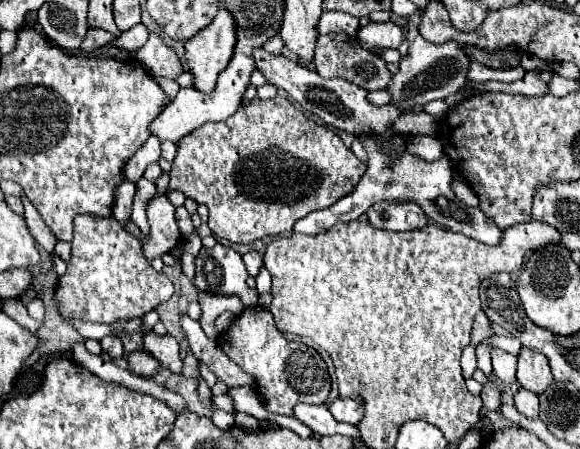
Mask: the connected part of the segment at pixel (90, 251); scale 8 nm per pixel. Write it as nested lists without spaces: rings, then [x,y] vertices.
[[[78,215],[74,219],[72,259],[64,277],[58,279],[54,303],[62,317],[96,323],[116,323],[142,317],[174,295],[174,283],[152,269],[142,255],[142,243],[130,235],[116,219],[96,219]]]

